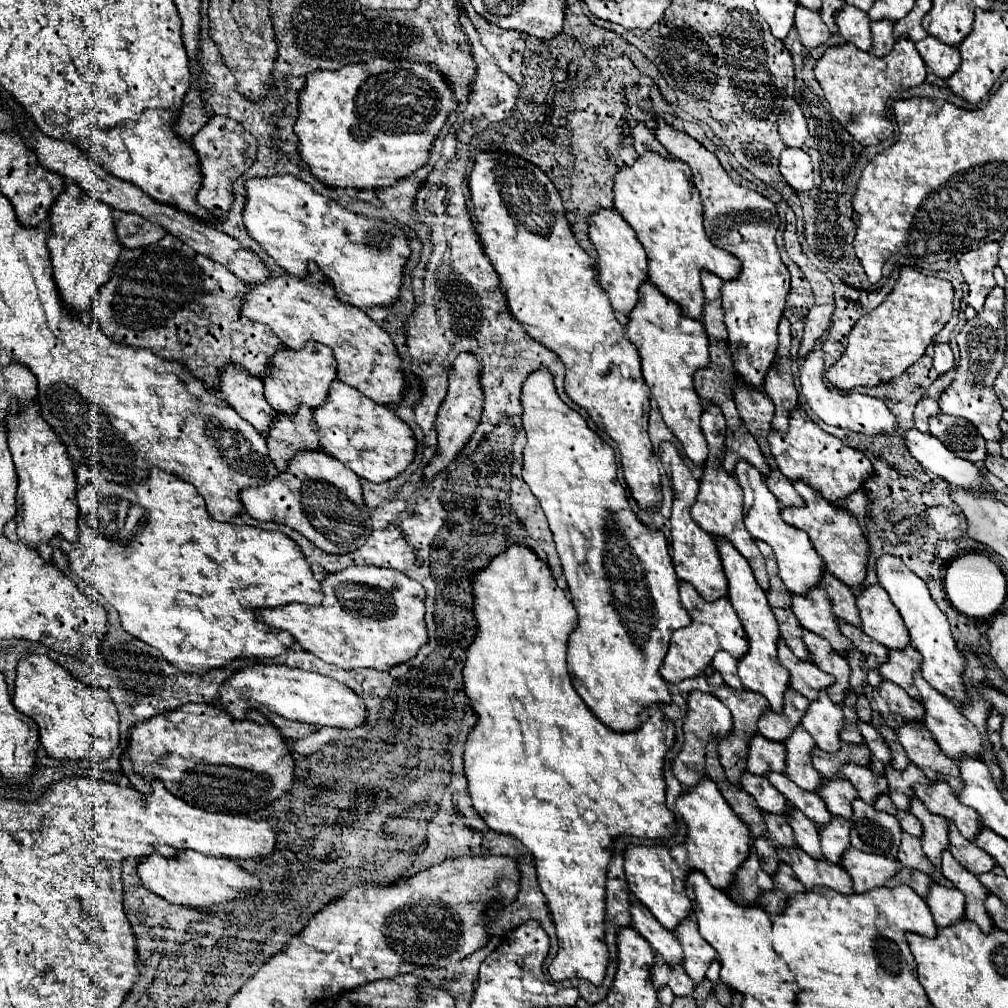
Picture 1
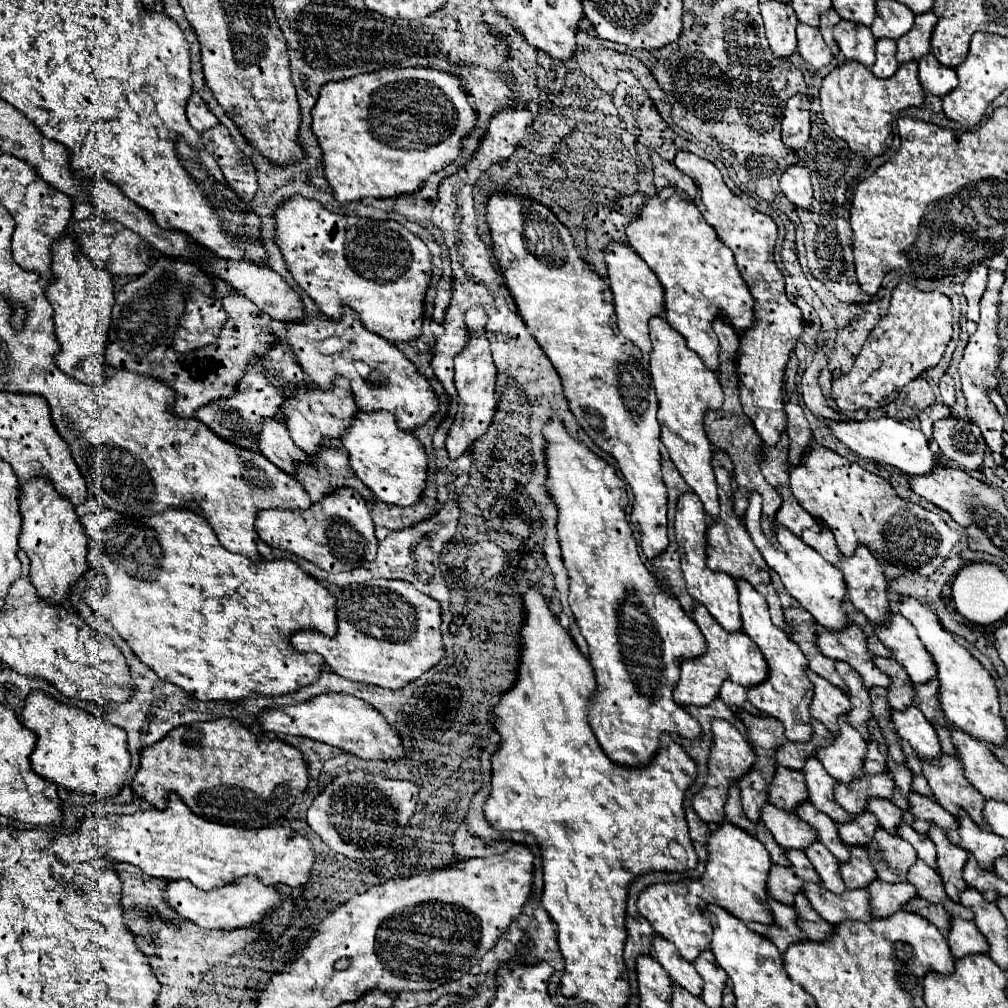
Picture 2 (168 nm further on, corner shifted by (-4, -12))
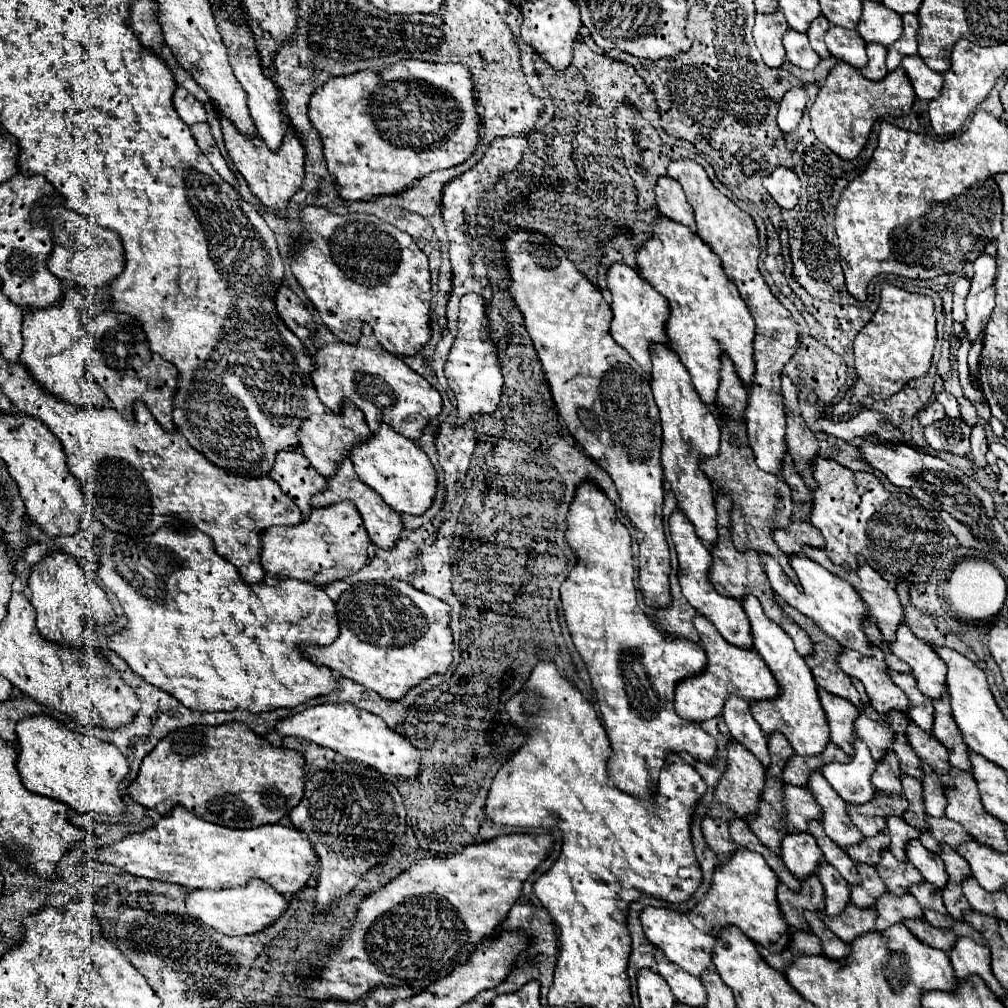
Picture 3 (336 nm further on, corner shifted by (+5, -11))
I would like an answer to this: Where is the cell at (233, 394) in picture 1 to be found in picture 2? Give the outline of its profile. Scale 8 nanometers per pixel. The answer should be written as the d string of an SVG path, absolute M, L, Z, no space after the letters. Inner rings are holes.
M264 421L264 429L260 433L260 453L272 461L278 469L294 477L294 463L306 461L310 457L302 449L298 449L286 429L280 421Z

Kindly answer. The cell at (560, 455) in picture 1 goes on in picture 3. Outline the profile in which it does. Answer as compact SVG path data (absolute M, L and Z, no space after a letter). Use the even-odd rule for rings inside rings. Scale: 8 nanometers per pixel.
M593 480L581 482L575 490L575 498L569 504L567 512L565 540L577 554L577 564L569 572L567 580L561 584L561 602L573 644L591 676L599 712L605 722L605 732L611 742L611 758L607 760L607 770L617 788L631 792L639 800L651 802L667 752L689 752L695 760L703 762L711 762L715 756L715 740L705 730L701 730L699 724L683 720L671 704L675 684L687 676L701 672L707 664L707 658L699 644L687 638L663 634L663 630L657 628L651 618L645 616L637 606L629 530L617 520L615 504L601 488L597 488Z

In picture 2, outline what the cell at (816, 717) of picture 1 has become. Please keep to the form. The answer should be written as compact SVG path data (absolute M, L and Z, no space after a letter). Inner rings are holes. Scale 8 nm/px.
M840 719L840 735L830 747L818 749L816 757L830 777L840 783L850 783L864 775L862 767L866 759L866 741L862 741L862 735L852 729L850 723Z

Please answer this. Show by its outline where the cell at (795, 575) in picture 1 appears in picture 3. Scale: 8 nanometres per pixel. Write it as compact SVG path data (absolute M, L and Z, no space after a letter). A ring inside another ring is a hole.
M759 552L761 556L761 564L769 576L771 588L793 608L797 608L799 612L803 612L805 616L809 616L829 638L833 638L835 642L839 642L843 648L849 650L857 650L857 652L865 652L869 654L869 640L863 634L863 626L861 620L867 616L867 608L863 604L863 600L857 596L857 592L853 592L853 586L849 586L843 578L837 578L835 574L831 574L829 570L825 570L821 564L813 562L807 556L801 554L793 554L789 556L789 564L795 570L799 584L793 584L793 580L787 578L787 574L783 572L781 564L767 552Z

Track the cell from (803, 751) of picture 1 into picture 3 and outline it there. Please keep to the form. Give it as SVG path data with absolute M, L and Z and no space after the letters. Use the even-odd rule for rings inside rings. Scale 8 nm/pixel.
M819 770L811 772L807 788L821 806L821 824L825 828L825 834L841 848L857 844L863 834L857 832L855 824L847 816L847 804L841 800L841 796L837 796L837 792L833 792Z

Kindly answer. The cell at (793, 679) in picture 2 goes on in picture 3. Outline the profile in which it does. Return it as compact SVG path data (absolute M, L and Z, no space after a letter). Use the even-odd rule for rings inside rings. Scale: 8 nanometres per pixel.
M745 596L739 600L749 622L751 622L751 636L753 636L753 648L761 654L765 664L769 666L771 674L777 680L779 696L771 700L755 700L751 702L753 718L759 722L759 726L769 732L781 732L793 746L795 754L811 756L821 752L825 746L825 740L829 740L829 726L825 724L825 716L821 712L821 704L817 700L817 684L811 676L809 666L805 660L797 654L793 640L775 624L771 622L759 604L755 596Z

